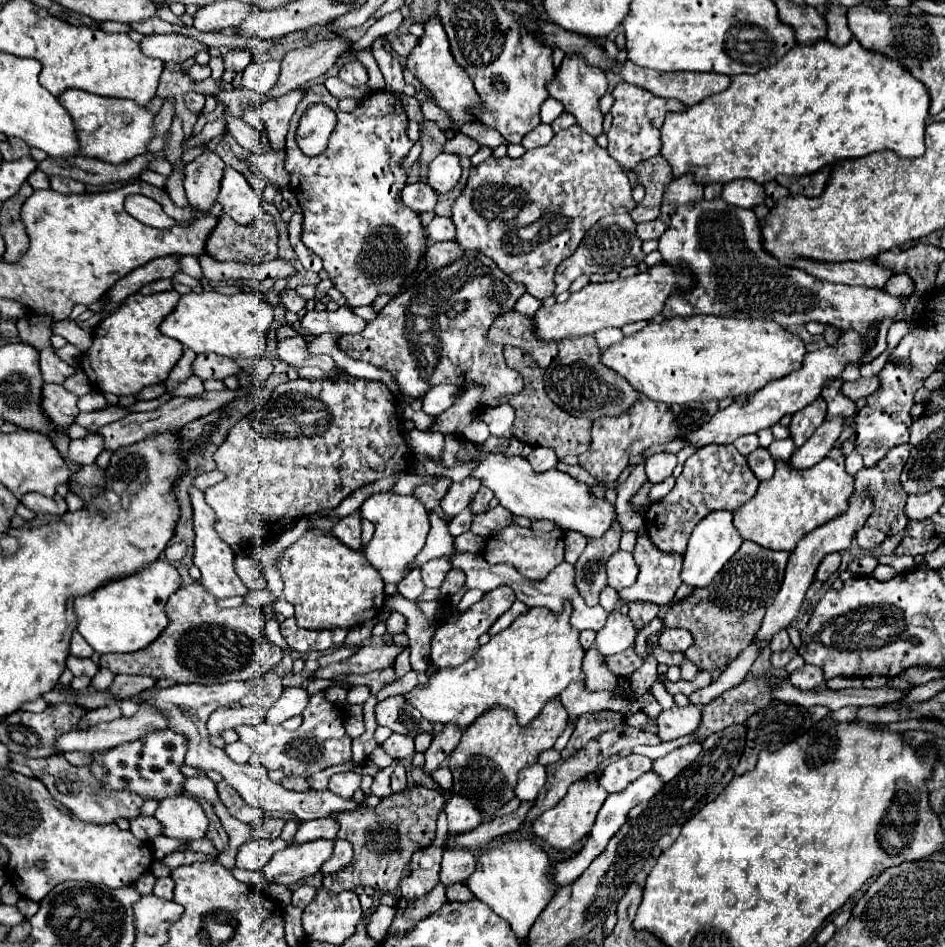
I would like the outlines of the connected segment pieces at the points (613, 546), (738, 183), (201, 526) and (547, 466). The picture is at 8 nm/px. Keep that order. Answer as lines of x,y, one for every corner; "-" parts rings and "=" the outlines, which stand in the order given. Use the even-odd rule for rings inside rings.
615,522
615,528
611,528
607,536
599,540
589,540
587,548
575,562
575,586
579,596
589,606
595,606
599,602
599,592
607,586
605,564
611,558
611,554
619,550
619,538
621,528
619,522
=
733,180
722,188
721,198
733,206
753,208
755,204
763,204
765,190
761,184
751,180
=
191,488
191,504
193,504
193,522
195,522
195,556
193,562
201,570
201,586
215,598
229,598
229,596
247,596
247,586
239,580
239,576
233,570
233,550
229,544
225,544
219,534
213,530
215,512
205,502
205,496
199,488
=
535,446
533,452
527,456
527,460
529,460
529,464
531,464
531,468
533,468
535,472
551,470
551,468
555,468
557,462
559,462
557,456
555,456
555,452
553,452
551,448
541,448
541,446

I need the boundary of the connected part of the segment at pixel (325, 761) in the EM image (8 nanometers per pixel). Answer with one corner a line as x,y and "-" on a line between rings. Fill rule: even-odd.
317,692
309,696
307,708
303,710
303,724
293,732
267,722
259,726
239,726
235,732
239,734
239,740
253,750
249,764
259,764
265,770
281,770
285,776
297,774
309,778
323,768
351,760
351,738
343,728
341,716
343,712
325,698
325,692

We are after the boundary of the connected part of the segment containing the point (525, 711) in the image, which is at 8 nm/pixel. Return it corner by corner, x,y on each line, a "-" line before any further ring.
565,602
563,612
559,614
551,612
549,608
541,608
541,606
529,608
507,630
499,632
497,636
491,636
491,640
485,646
481,646
479,652
475,652
467,662
463,662
457,668
439,668
435,674
429,676
427,686
417,684
413,690
405,694
405,700
413,708
417,708
423,714
423,718
431,722
441,722
441,724
457,722
463,730
477,716
481,716
495,704
515,710
521,726
529,724
547,704
547,700
559,696
567,688
567,684
571,684
573,680
585,680
585,674
581,668
585,650
579,644
579,630
569,624
571,612
573,612
571,602

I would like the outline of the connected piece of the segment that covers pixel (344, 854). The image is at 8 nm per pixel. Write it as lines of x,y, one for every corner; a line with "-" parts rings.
337,840
335,842
335,852
333,856
321,866
321,872
323,874
333,874
333,872
339,872
343,866
347,866
351,862
351,856
353,856
353,848
347,840

